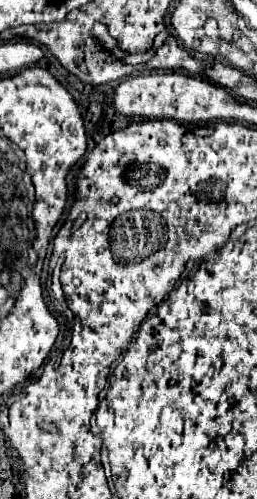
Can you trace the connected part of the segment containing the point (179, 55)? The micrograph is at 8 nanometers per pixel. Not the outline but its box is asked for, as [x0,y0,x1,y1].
[146,35,204,74]

